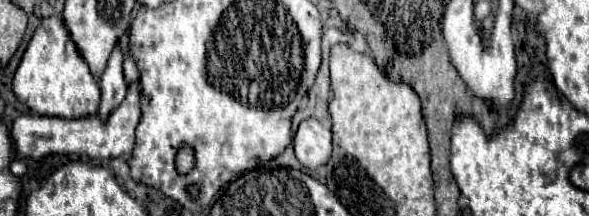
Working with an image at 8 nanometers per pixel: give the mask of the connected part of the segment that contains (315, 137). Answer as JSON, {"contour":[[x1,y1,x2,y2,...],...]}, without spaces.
{"contour":[[308,118,298,126,294,136,294,154,304,168,316,170,324,166,332,152,332,134,316,118]]}

